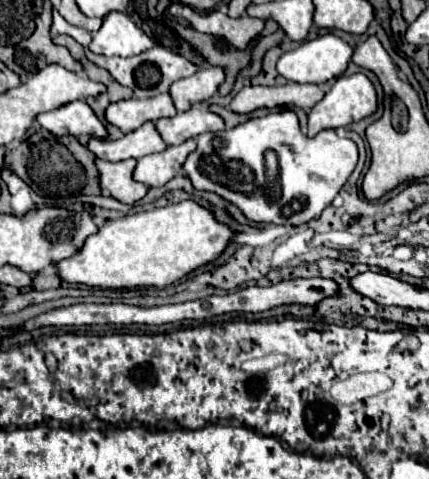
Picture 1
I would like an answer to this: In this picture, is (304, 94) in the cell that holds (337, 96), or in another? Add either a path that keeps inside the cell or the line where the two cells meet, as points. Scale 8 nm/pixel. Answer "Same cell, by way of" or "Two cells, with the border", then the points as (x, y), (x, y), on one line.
Two cells, with the border (307, 112), (310, 111), (310, 109), (312, 109), (312, 107), (314, 107), (314, 105), (318, 103), (318, 101), (321, 101), (324, 98), (326, 89)

